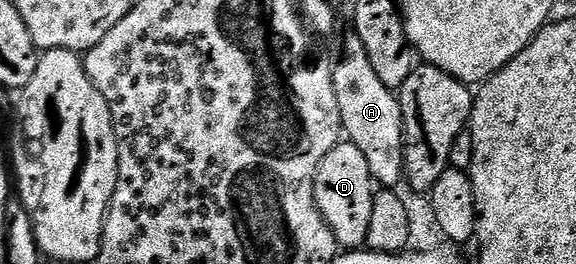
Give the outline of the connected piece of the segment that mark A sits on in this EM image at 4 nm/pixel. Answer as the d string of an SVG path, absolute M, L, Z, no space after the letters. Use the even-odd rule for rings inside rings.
M352 30L342 40L342 56L343 60L334 64L332 86L336 90L336 106L340 106L345 139L368 158L368 170L383 189L397 189L397 184L403 183L406 163L402 153L402 107L395 89L380 82L372 62L368 62L364 42Z

